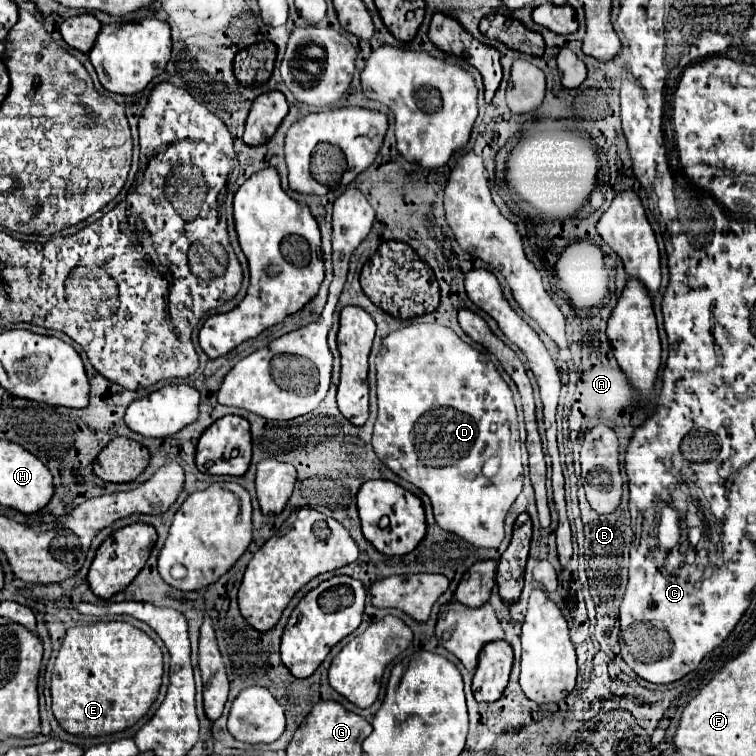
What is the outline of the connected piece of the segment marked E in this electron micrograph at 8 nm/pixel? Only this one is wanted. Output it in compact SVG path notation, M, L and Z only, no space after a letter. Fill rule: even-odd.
M96 622L70 628L56 656L50 692L52 712L70 734L100 736L124 730L142 718L162 684L162 650L130 622Z

